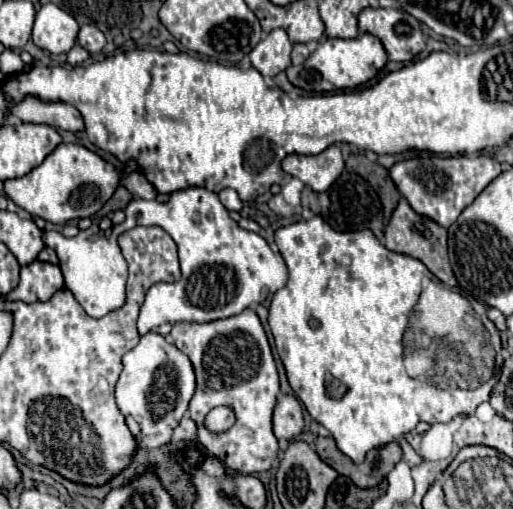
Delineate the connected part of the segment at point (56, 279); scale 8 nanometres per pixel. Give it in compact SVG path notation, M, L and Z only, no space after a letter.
M34 260L20 268L20 282L16 286L18 300L26 304L46 302L64 288L62 272L56 264Z

